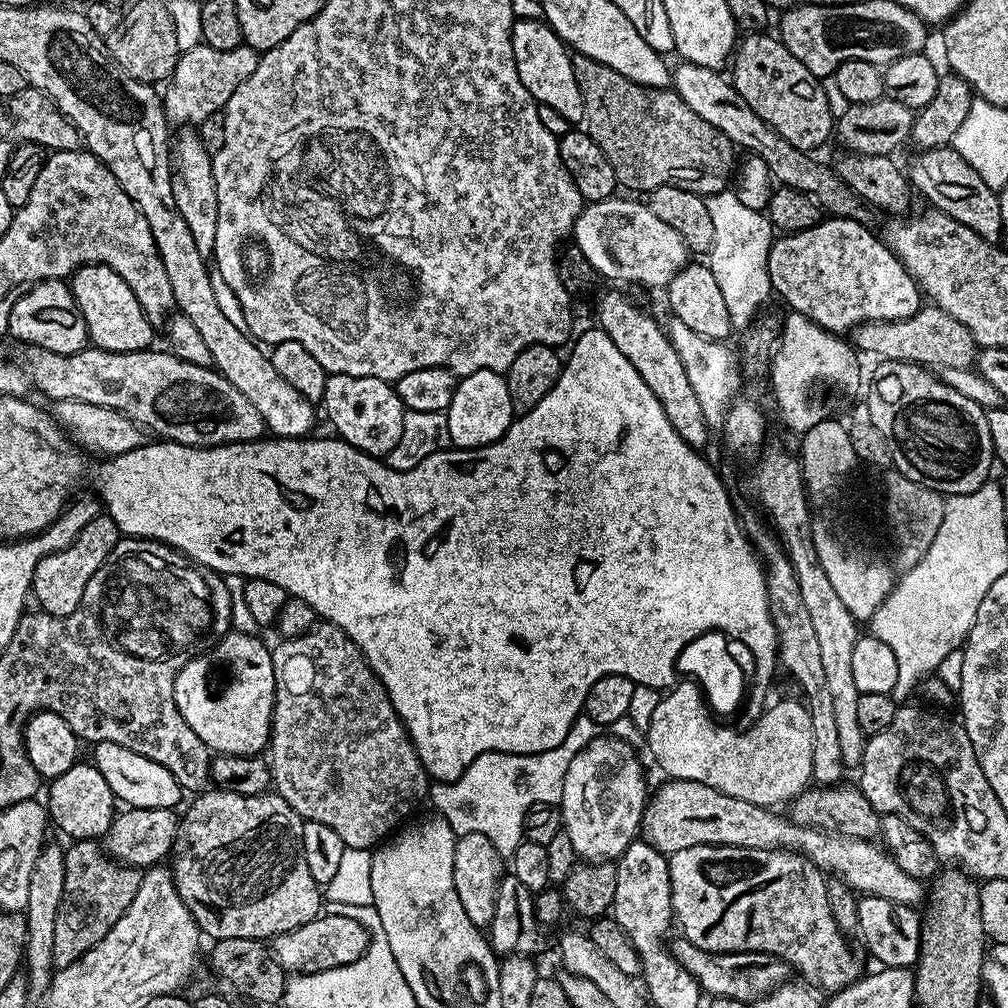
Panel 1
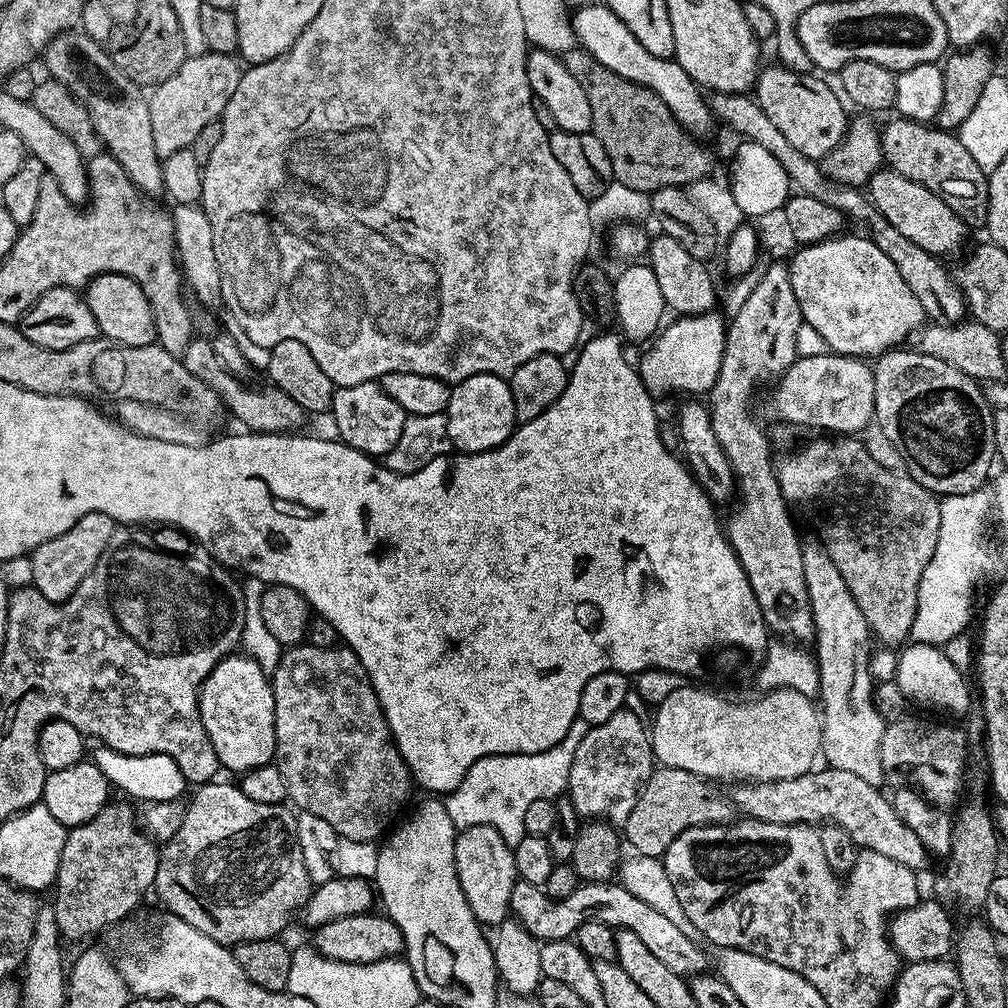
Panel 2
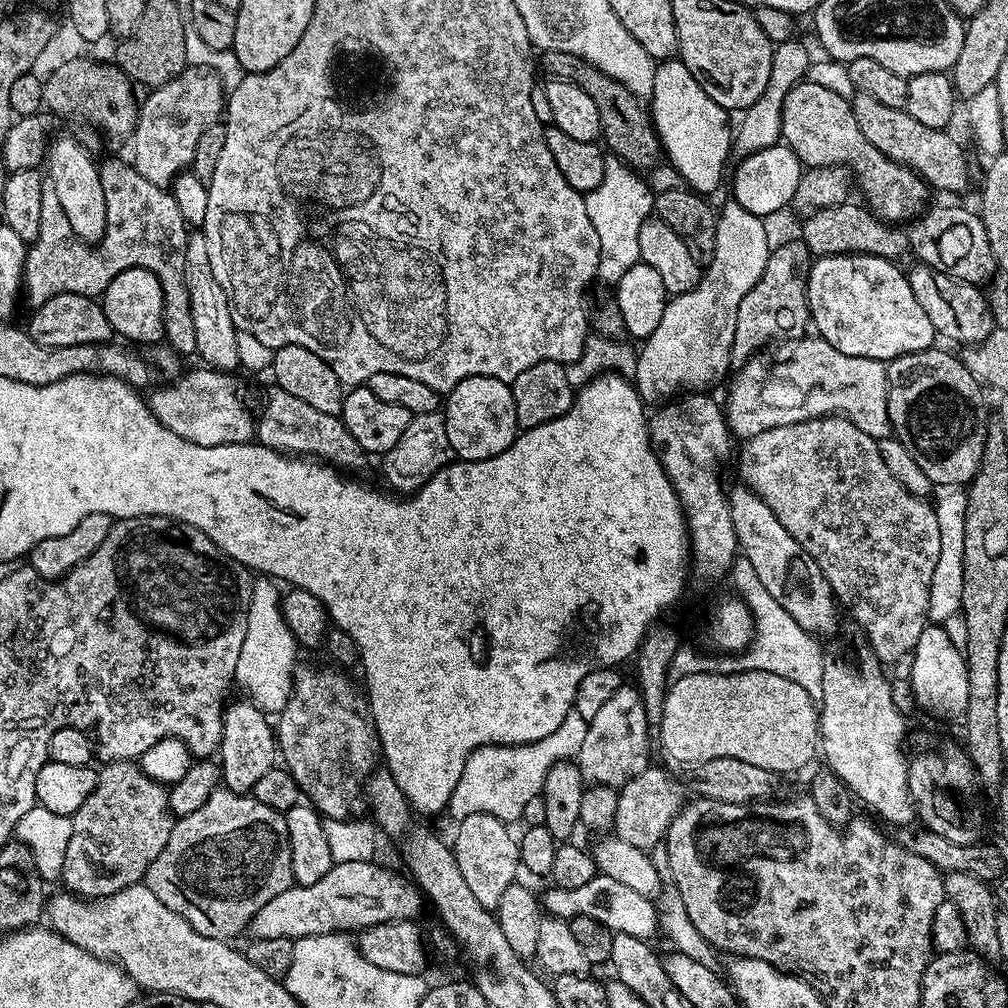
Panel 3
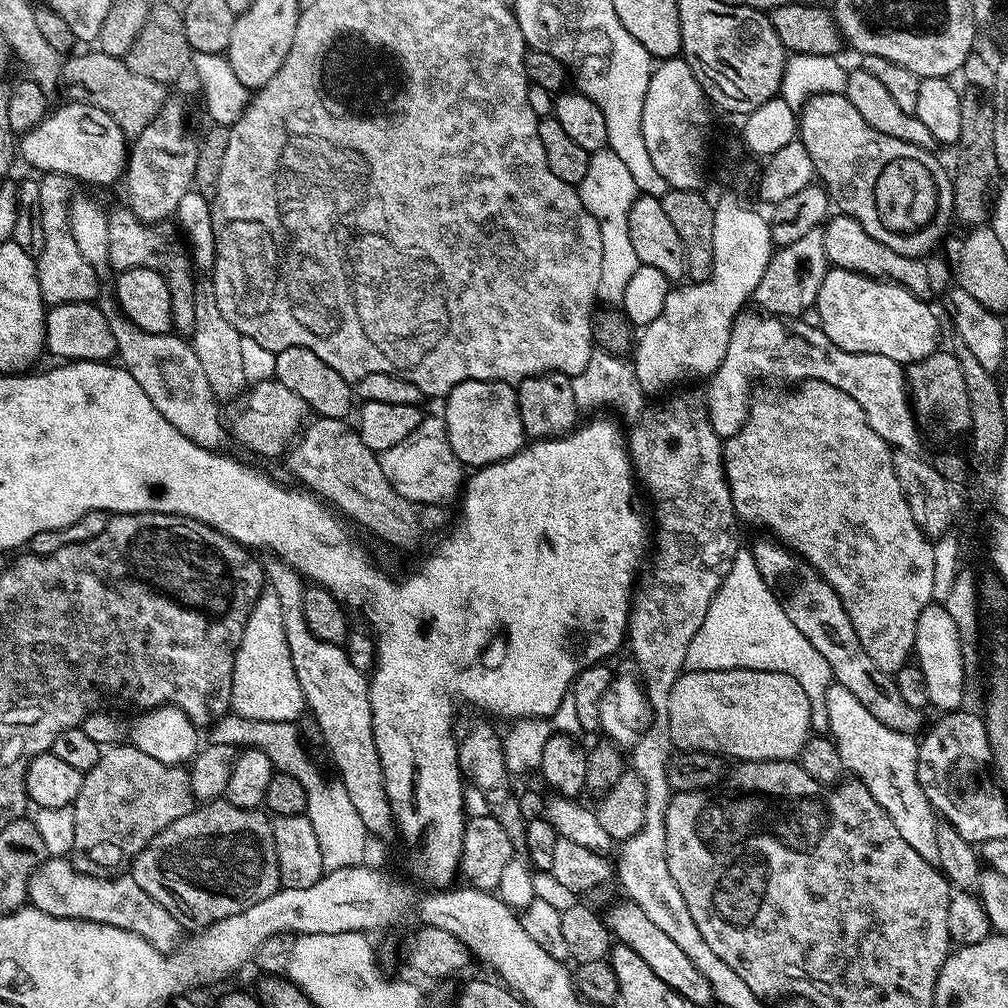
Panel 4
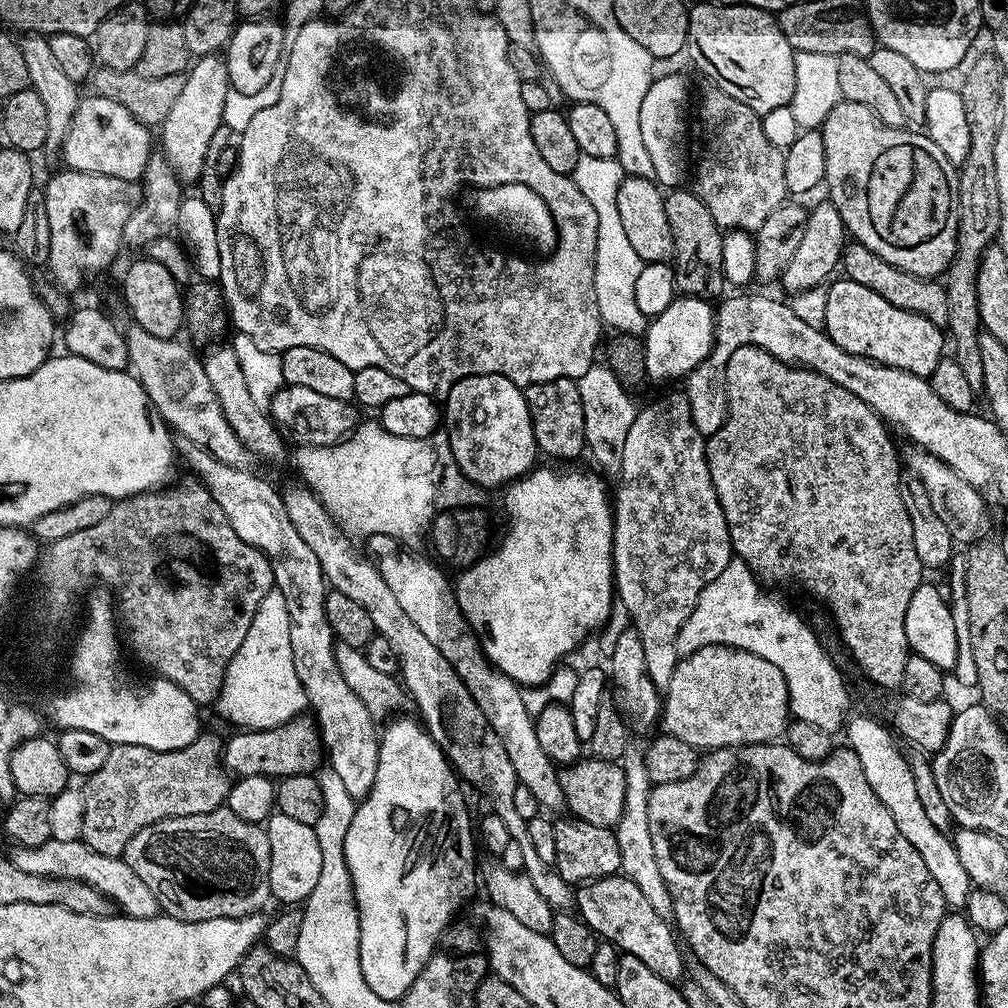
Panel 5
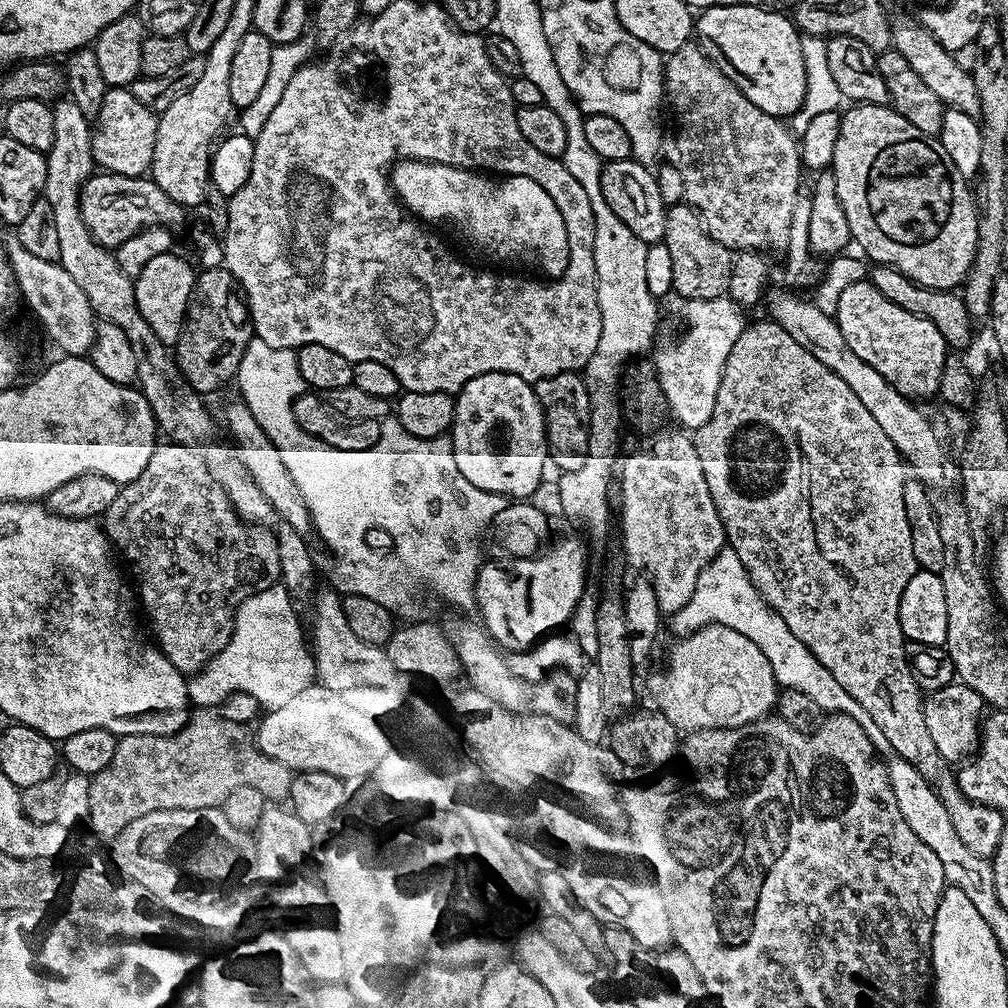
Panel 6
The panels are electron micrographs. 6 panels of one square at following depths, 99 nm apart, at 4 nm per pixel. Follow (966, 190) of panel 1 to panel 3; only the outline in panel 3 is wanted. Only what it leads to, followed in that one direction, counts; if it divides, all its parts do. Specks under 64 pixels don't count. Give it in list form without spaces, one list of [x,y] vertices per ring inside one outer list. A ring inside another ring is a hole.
[[[865,92],[852,99],[854,118],[870,146],[878,146],[886,158],[904,164],[913,172],[918,172],[924,183],[940,192],[964,192],[968,188],[968,160],[964,148],[951,136],[951,131],[942,128],[922,126],[905,109],[885,106]]]

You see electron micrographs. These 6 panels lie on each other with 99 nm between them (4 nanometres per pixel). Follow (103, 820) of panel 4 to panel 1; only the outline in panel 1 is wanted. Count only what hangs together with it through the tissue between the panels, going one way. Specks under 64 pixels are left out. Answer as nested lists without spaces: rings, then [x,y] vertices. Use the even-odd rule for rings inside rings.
[[[78,840],[67,845],[66,886],[62,894],[62,906],[58,906],[58,919],[54,925],[54,965],[57,969],[70,966],[86,954],[126,914],[142,879],[139,868],[131,868],[112,859],[100,840]]]

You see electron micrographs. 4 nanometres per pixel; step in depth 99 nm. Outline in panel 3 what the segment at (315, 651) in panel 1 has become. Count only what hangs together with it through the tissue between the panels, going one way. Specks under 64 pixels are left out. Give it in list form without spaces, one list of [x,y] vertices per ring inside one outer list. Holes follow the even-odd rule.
[[[316,664],[297,667],[293,678],[292,693],[284,709],[278,713],[274,731],[278,745],[278,756],[283,767],[298,782],[301,793],[307,803],[329,820],[350,820],[365,811],[366,800],[361,795],[366,781],[377,771],[382,760],[380,739],[376,733],[376,724],[372,721],[372,712],[368,709],[368,697],[351,680],[347,671],[336,666],[319,668]]]

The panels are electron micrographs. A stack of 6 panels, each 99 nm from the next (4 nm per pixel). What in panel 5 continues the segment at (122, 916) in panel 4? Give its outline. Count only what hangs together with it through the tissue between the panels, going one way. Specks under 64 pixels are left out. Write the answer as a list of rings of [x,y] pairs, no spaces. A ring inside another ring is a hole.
[[[50,839],[42,846],[33,848],[13,847],[10,852],[12,864],[18,870],[26,870],[26,874],[38,874],[39,876],[50,876],[53,880],[81,880],[94,890],[98,890],[103,896],[108,897],[113,905],[116,904],[121,913],[134,918],[150,918],[157,915],[158,905],[154,894],[150,894],[150,886],[130,870],[123,858],[119,856],[107,856],[98,854],[84,845],[83,840],[74,842],[58,842]]]

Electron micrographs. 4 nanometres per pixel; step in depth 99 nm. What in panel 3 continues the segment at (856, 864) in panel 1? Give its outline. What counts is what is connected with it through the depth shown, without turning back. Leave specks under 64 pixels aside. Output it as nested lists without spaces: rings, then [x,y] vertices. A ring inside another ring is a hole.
[[[649,766],[644,772],[630,778],[618,788],[618,814],[614,818],[612,828],[614,835],[622,838],[622,842],[630,842],[630,846],[638,846],[651,850],[667,837],[670,822],[686,803],[686,795],[680,784],[664,768]]]

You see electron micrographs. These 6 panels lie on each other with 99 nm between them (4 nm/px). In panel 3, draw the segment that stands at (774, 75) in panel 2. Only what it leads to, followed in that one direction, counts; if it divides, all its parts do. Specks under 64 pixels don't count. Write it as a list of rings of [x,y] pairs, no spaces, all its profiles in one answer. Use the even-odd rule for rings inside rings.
[[[808,79],[794,85],[782,106],[781,137],[804,166],[817,168],[838,164],[847,168],[854,174],[855,187],[865,196],[867,207],[881,220],[911,222],[929,207],[929,185],[918,172],[886,158],[878,146],[870,146],[854,118],[851,99],[833,89]]]

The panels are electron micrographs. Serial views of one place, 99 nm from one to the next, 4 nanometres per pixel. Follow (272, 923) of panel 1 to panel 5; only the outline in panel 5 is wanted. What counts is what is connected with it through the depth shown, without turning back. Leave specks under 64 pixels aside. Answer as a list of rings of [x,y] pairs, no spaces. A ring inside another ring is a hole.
[[[227,806],[215,808],[206,814],[190,814],[189,816],[166,818],[165,820],[154,822],[150,826],[138,830],[138,834],[134,834],[134,838],[130,838],[130,842],[126,846],[122,858],[128,863],[130,870],[134,870],[134,874],[138,874],[138,878],[142,878],[142,882],[146,882],[146,886],[150,886],[150,894],[154,894],[157,905],[167,915],[179,920],[185,920],[186,922],[202,922],[206,918],[242,918],[243,916],[254,916],[261,911],[260,907],[264,903],[269,903],[272,895],[272,891],[270,890],[270,838],[267,831],[259,824],[251,824],[242,818],[238,818],[238,814],[234,814]]]

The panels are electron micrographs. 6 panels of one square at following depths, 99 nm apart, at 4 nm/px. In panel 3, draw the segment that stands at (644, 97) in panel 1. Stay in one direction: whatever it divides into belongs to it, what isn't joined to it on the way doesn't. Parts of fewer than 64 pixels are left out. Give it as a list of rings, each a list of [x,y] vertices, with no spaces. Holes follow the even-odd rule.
[[[566,50],[541,51],[538,56],[538,68],[539,71],[541,68],[545,72],[543,74],[545,77],[574,82],[574,86],[582,86],[582,90],[586,90],[586,94],[590,94],[590,98],[594,98],[594,107],[598,109],[598,118],[600,119],[602,140],[611,155],[620,157],[625,164],[629,164],[631,168],[637,170],[651,170],[657,167],[659,160],[656,159],[661,159],[662,145],[660,137],[656,135],[653,117],[651,115],[648,117],[647,110],[640,105],[643,104],[641,97],[626,90],[626,86],[622,86],[622,82],[610,78],[610,74],[602,74],[602,70],[598,70],[590,62],[578,58],[578,54],[566,54]]]

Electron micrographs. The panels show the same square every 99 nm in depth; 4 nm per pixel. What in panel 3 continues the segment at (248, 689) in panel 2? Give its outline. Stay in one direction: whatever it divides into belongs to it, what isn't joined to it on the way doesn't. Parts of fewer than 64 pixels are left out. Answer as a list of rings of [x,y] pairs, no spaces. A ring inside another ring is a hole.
[[[251,702],[229,703],[224,709],[224,737],[218,753],[223,787],[232,792],[251,793],[254,782],[266,774],[278,760],[278,745],[269,717]]]

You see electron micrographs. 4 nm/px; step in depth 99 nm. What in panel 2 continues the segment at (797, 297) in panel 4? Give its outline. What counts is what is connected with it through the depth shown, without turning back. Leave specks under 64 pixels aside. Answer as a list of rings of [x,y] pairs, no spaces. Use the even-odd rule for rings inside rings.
[[[772,262],[772,265],[765,270],[760,276],[760,281],[753,283],[749,290],[749,297],[746,298],[746,302],[743,303],[742,308],[738,310],[736,315],[731,317],[730,323],[727,325],[727,332],[725,334],[725,352],[722,354],[722,362],[718,371],[717,381],[714,382],[714,386],[706,393],[706,403],[708,405],[708,413],[710,414],[710,426],[714,426],[714,434],[718,438],[718,443],[722,445],[722,450],[726,450],[726,458],[730,460],[730,466],[734,470],[736,475],[736,492],[738,493],[738,500],[740,496],[740,505],[736,508],[736,513],[732,516],[732,521],[727,521],[726,524],[726,535],[729,542],[732,543],[732,549],[736,551],[736,557],[738,562],[742,566],[742,570],[746,574],[746,578],[750,582],[750,590],[754,590],[754,598],[758,598],[758,606],[762,610],[762,618],[766,622],[769,633],[773,637],[779,638],[784,642],[795,642],[800,646],[808,646],[813,643],[816,639],[816,627],[814,626],[814,618],[812,617],[812,607],[810,606],[810,594],[806,590],[806,570],[802,566],[802,554],[804,553],[802,547],[802,539],[796,533],[796,524],[792,521],[790,511],[790,505],[787,500],[784,499],[782,490],[778,486],[778,478],[776,477],[776,466],[774,463],[774,455],[768,449],[768,436],[764,433],[762,425],[756,421],[756,416],[752,413],[752,395],[756,392],[756,387],[759,384],[764,384],[775,381],[777,378],[783,376],[785,370],[798,359],[796,351],[796,343],[798,342],[798,330],[802,323],[802,317],[800,314],[800,307],[798,306],[798,298],[794,298],[794,286],[790,286],[790,274],[788,273],[787,263],[784,262]]]

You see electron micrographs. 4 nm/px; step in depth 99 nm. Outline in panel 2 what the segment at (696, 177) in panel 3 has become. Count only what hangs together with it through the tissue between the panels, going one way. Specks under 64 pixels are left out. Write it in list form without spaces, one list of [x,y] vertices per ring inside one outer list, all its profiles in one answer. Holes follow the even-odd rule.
[[[603,2],[588,4],[577,12],[575,9],[571,21],[579,47],[585,48],[591,56],[598,58],[602,66],[614,70],[614,74],[622,74],[622,78],[630,82],[641,84],[658,93],[662,102],[670,106],[674,118],[689,132],[701,134],[700,132],[711,130],[714,117],[709,101],[700,97],[701,89],[692,81],[690,74],[686,74],[686,70],[682,70],[682,66],[675,59],[654,58],[654,54],[643,48],[642,42],[638,42],[638,38],[634,38],[630,30],[626,30],[626,26]]]

